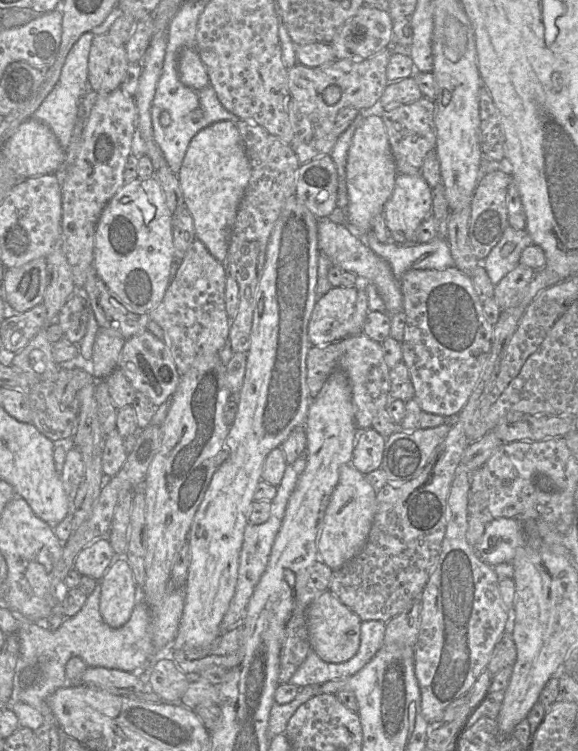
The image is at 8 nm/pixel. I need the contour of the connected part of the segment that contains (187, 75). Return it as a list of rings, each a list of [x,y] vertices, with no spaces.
[[[187,46],[178,55],[178,73],[180,81],[199,92],[209,85],[209,76],[196,47]]]

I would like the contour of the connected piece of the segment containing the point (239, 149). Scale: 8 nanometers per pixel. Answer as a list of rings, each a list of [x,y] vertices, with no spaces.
[[[218,121],[200,130],[189,143],[177,177],[184,204],[193,218],[196,239],[224,263],[231,229],[250,179],[250,161],[236,123]]]

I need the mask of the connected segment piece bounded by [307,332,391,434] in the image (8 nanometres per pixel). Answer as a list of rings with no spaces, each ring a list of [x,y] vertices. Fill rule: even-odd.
[[[360,332],[328,345],[311,346],[307,356],[307,385],[312,398],[319,393],[327,378],[335,370],[342,370],[350,382],[355,422],[359,434],[359,431],[372,427],[372,422],[378,412],[387,408],[391,401],[391,369],[384,360],[382,343]]]

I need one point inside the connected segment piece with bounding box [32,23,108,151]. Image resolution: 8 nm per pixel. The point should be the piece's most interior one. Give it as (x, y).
(59, 111)

